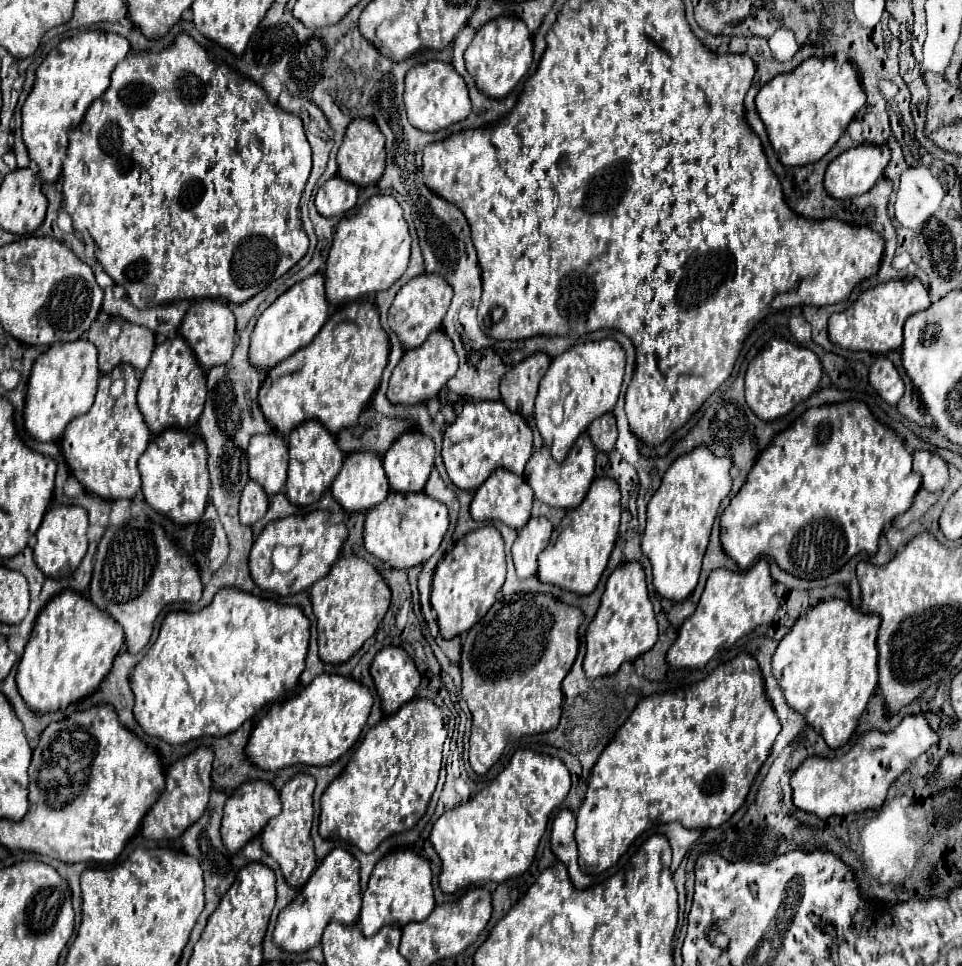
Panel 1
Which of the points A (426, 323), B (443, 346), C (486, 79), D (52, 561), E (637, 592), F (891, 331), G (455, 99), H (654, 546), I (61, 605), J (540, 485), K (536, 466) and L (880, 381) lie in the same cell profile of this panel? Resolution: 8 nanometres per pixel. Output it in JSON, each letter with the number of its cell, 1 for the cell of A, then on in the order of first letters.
{"A":1,"B":2,"C":3,"D":4,"E":5,"F":6,"G":7,"H":8,"I":9,"J":10,"K":10,"L":11}

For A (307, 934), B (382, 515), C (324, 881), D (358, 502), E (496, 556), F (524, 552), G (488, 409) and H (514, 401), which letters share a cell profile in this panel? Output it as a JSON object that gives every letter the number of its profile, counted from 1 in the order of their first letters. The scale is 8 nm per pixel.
{"A":1,"B":2,"C":1,"D":3,"E":4,"F":5,"G":6,"H":7}

